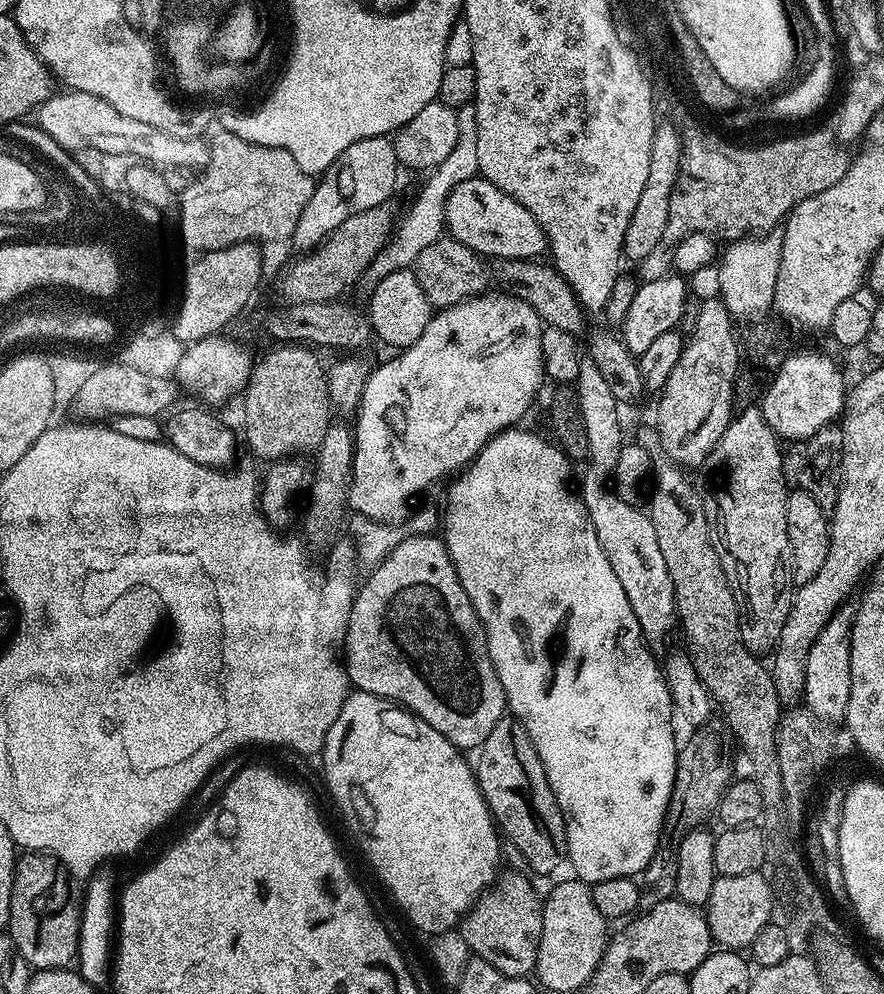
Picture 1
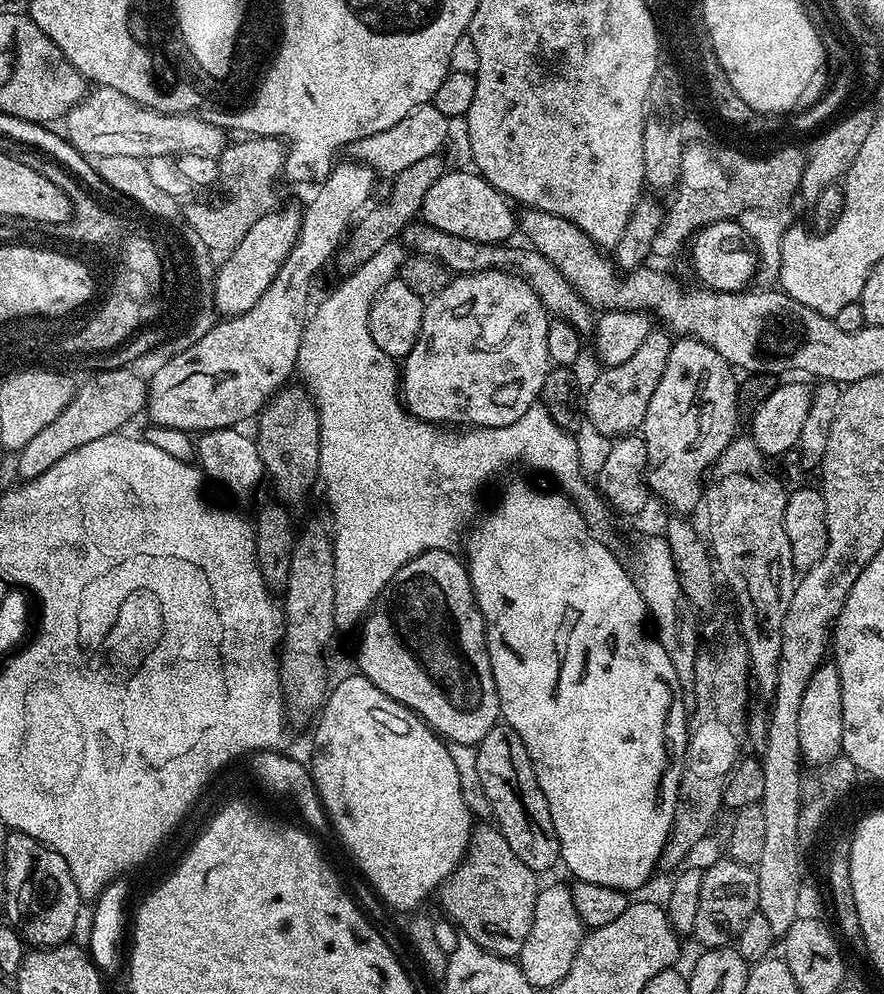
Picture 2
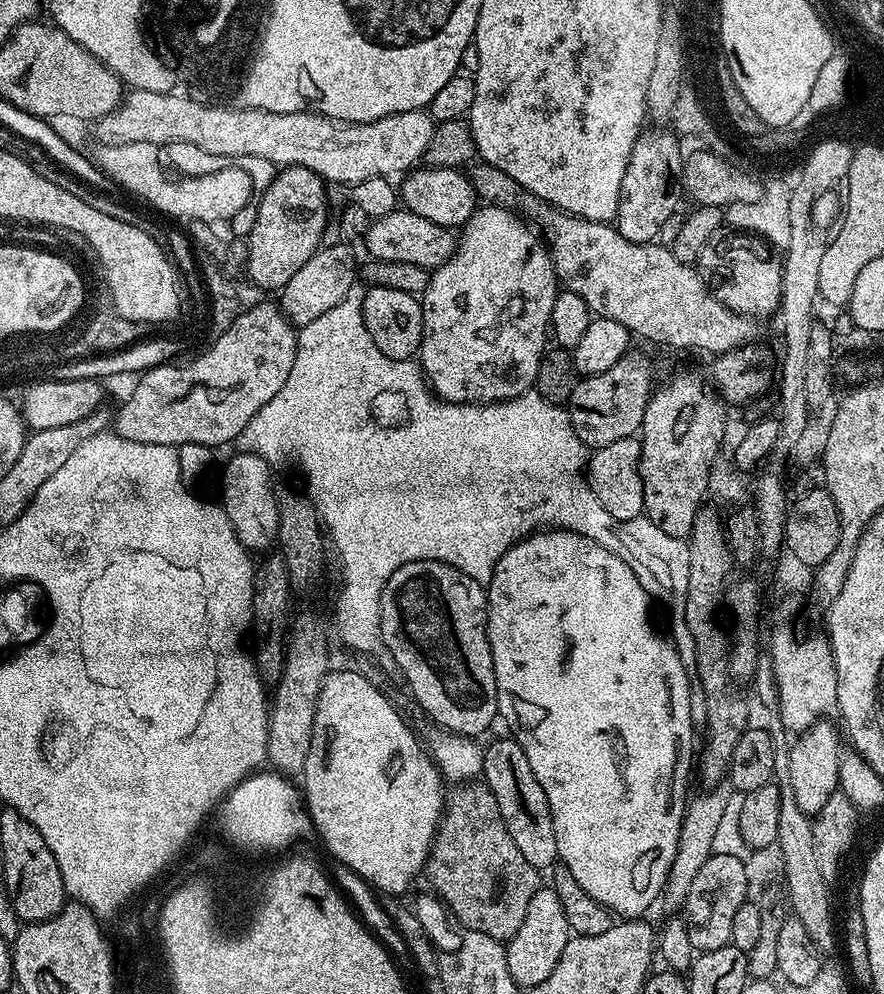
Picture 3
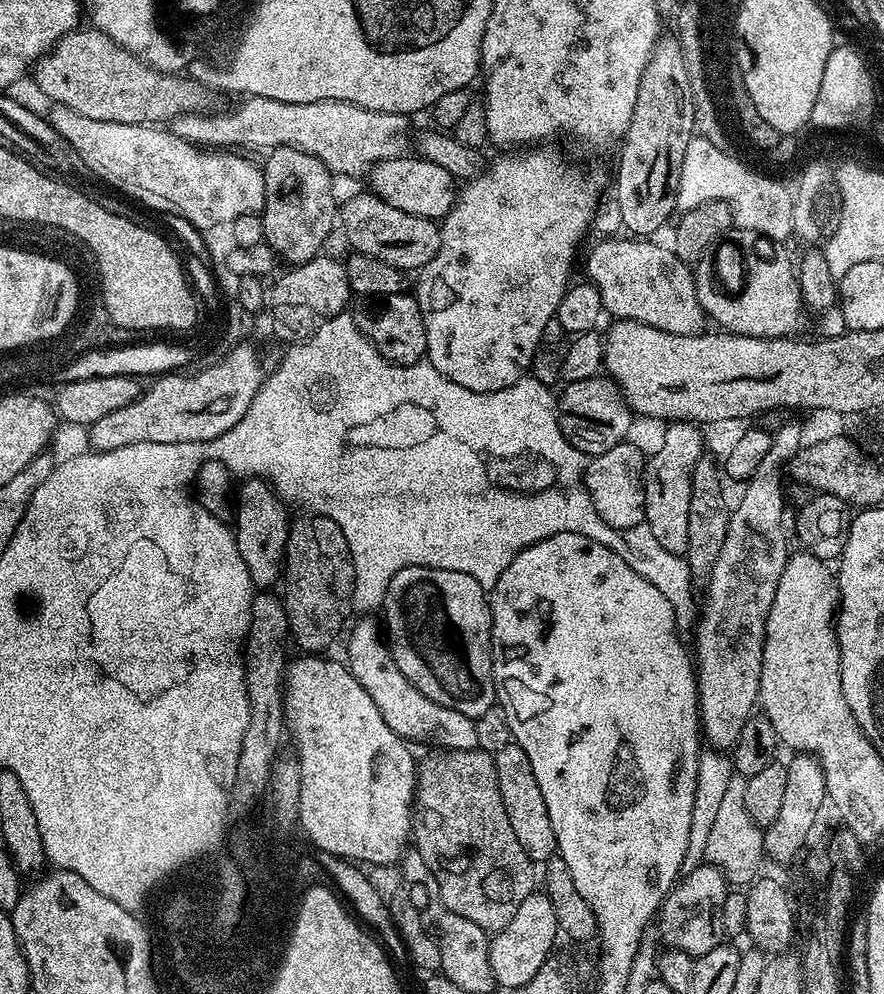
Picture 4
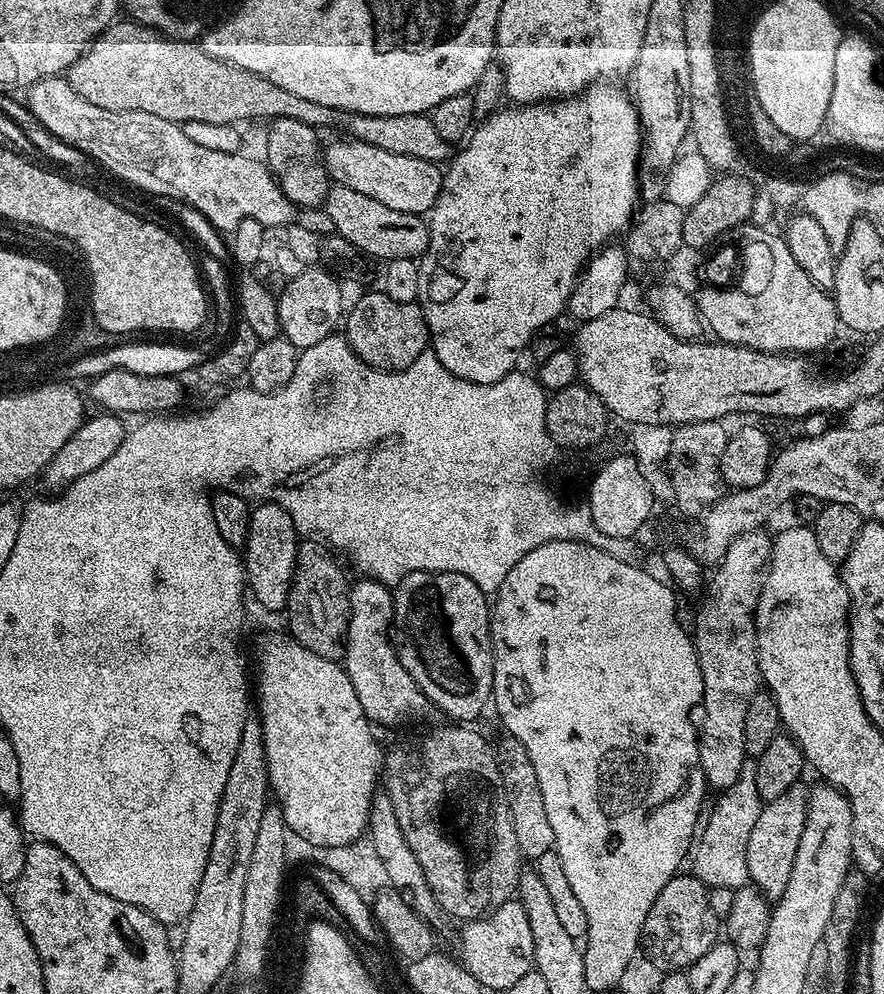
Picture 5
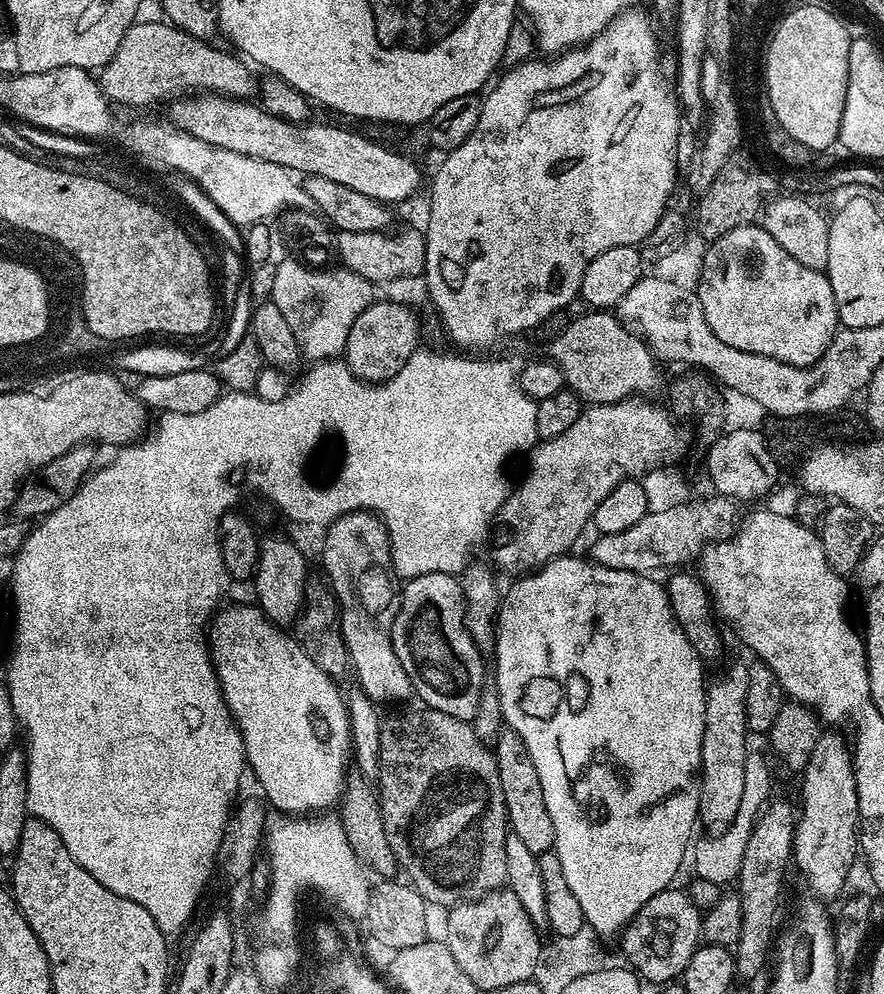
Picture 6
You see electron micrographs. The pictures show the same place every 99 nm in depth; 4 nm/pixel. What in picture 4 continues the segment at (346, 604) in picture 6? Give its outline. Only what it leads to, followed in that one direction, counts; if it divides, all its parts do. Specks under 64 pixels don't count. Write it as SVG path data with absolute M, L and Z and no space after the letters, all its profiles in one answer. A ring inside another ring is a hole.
M363 617L352 630L346 648L346 666L351 670L359 684L373 699L375 706L381 711L386 726L390 727L407 743L434 744L440 750L450 749L468 750L479 747L480 734L476 726L477 721L466 714L426 698L402 674L398 664L394 662L391 649L385 642L381 625L372 620L373 617Z

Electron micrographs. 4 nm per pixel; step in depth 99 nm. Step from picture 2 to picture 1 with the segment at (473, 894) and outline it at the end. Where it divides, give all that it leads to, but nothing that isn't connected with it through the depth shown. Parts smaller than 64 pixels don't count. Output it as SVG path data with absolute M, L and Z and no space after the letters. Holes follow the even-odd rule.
M506 872L468 909L458 931L473 957L490 962L507 976L527 977L536 967L544 905L541 893L536 893L535 886L522 873Z

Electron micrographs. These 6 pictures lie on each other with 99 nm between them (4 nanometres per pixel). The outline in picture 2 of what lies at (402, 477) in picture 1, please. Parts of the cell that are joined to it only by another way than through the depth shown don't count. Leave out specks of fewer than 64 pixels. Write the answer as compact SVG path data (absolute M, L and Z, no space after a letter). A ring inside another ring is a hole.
M487 268L481 272L469 272L456 274L449 279L437 296L431 297L424 305L424 317L418 338L414 342L414 350L403 357L402 360L402 399L405 408L413 416L424 420L427 424L437 426L471 426L474 428L493 428L494 426L510 426L510 422L518 422L526 410L530 410L533 404L540 399L540 391L543 382L550 369L548 351L546 350L546 330L550 314L542 306L538 294L529 286L521 276L513 276L511 272Z

